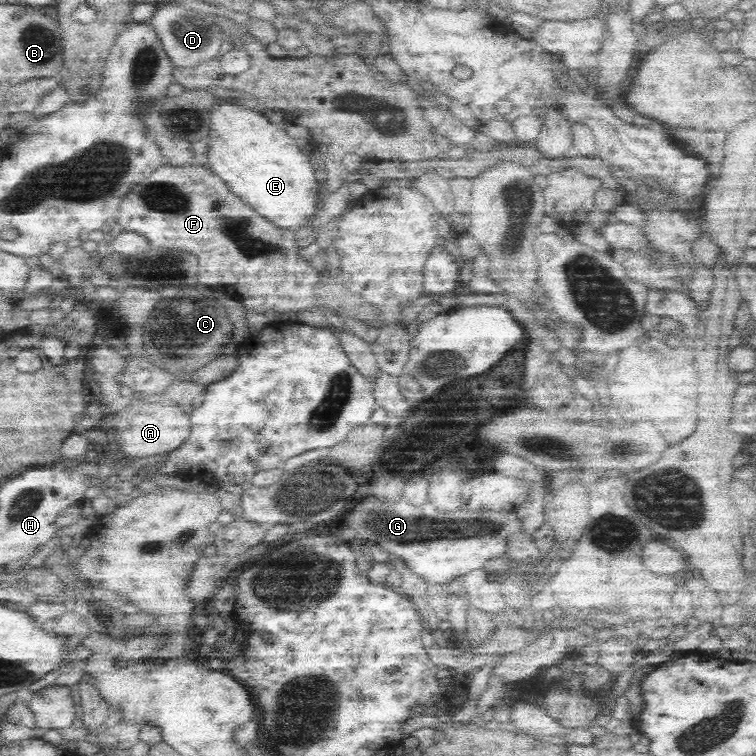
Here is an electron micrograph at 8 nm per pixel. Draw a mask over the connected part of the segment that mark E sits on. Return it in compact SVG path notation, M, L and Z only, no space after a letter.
M236 101L223 102L212 110L212 138L214 142L210 146L210 174L218 176L232 194L236 194L242 202L246 202L256 214L266 218L270 224L274 224L280 230L300 230L313 225L319 210L320 184L314 174L308 156L304 156L294 144L292 138L284 136L284 130L270 124L264 116L260 116L254 110L246 110Z

